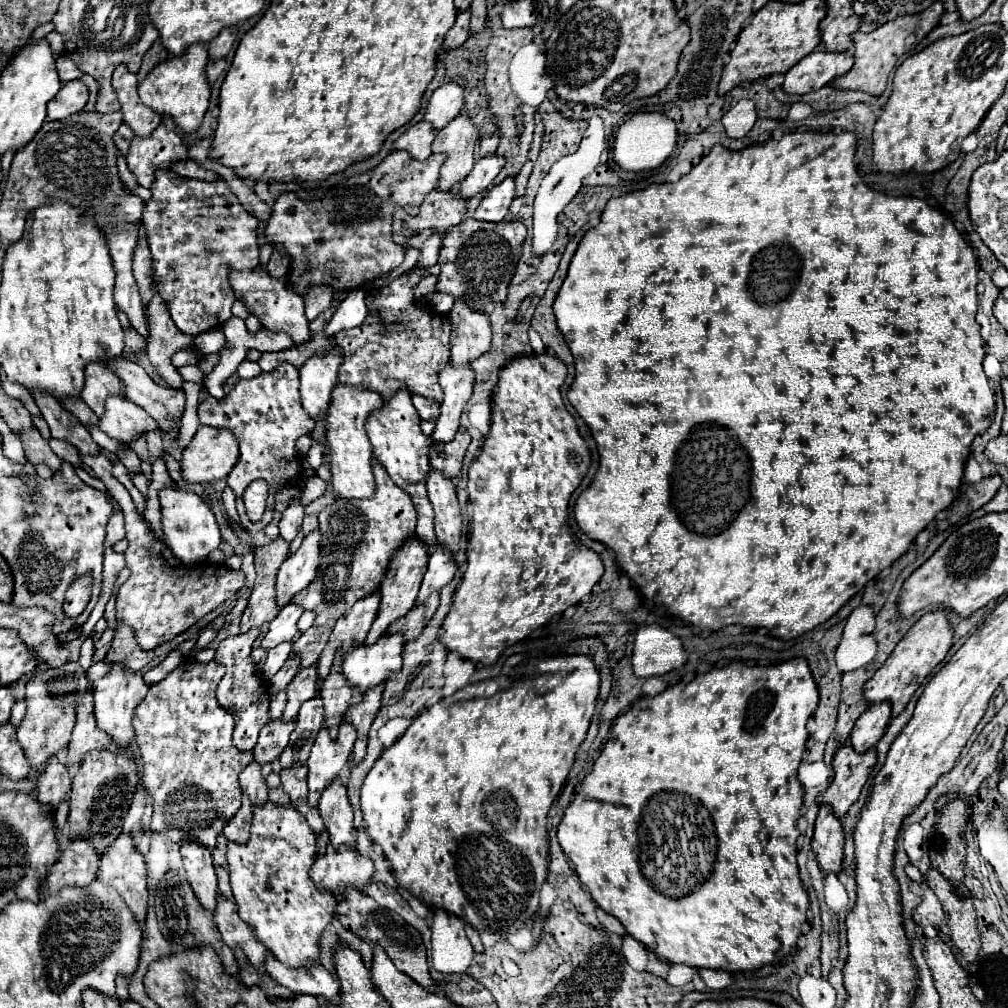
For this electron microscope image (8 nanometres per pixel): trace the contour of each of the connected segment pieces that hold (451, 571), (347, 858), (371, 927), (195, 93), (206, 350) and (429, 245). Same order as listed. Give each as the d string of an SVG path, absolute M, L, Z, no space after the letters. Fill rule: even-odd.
M439 547L429 557L429 567L427 567L425 577L423 577L423 583L421 583L421 589L419 589L415 605L425 603L425 599L433 591L441 591L445 585L449 585L451 579L453 579L453 575L455 575L455 561L453 561L453 557L451 557L449 551L445 551L443 547Z
M327 847L323 857L315 857L311 867L311 879L319 891L329 891L339 897L345 889L353 887L363 891L375 873L373 861L359 855L355 849Z
M347 891L345 901L337 907L337 913L343 915L339 919L341 919L345 929L355 933L359 939L371 939L371 941L379 943L385 949L385 953L389 955L389 959L395 963L395 967L401 969L403 973L407 973L421 987L425 987L427 991L443 987L443 985L435 983L429 975L429 967L427 967L427 959L425 959L425 945L423 945L421 933L415 927L411 927L409 923L405 923L395 911L389 911L389 909L375 905L375 901L371 897L367 897L365 893Z
M195 43L193 47L189 47L189 51L185 51L185 55L157 65L147 75L147 79L139 83L141 103L151 107L153 111L167 113L183 133L191 135L201 125L203 115L205 115L207 105L209 105L211 89L207 85L205 65L207 65L207 45L205 43L203 45Z
M221 327L217 329L211 329L211 331L205 331L201 335L195 337L195 347L203 353L203 355L209 355L209 353L215 353L223 347L223 341L225 341L225 335L221 331Z
M435 233L431 235L425 245L421 247L421 255L419 255L419 261L417 261L417 269L429 269L437 263L437 257L439 257L439 247L441 247L441 237Z

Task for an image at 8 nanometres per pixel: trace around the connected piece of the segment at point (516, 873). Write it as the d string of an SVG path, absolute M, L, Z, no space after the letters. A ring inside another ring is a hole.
M549 655L514 667L509 676L501 675L501 677L469 683L467 687L459 689L451 697L445 697L439 703L421 711L407 727L405 735L383 751L383 755L375 761L373 769L367 773L361 785L361 813L367 825L367 833L375 843L383 847L385 857L393 865L393 875L397 883L407 891L411 891L413 895L425 897L433 909L443 907L445 911L455 913L463 921L479 929L489 929L491 933L497 933L501 937L513 935L521 927L525 917L537 915L539 891L547 877L545 875L547 813L567 779L569 769L575 763L579 745L587 735L597 695L599 695L599 669L595 667L591 655Z

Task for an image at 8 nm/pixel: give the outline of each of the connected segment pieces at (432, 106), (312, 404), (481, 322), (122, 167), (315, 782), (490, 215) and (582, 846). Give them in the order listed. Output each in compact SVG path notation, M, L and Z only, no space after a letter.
M445 83L433 91L427 101L425 121L433 125L435 131L451 123L463 109L463 89L457 83Z
M337 347L325 355L309 357L301 367L301 401L303 409L321 421L331 401L331 391L337 385L337 371L341 365L341 351Z
M455 303L449 313L451 323L451 365L471 365L491 347L491 325L481 313L471 311L465 303Z
M118 151L117 154L117 167L121 180L128 186L129 189L138 187L139 184L137 183L134 175L129 171L127 167L125 157L120 155L120 151Z
M341 723L337 739L329 737L329 731L323 727L311 747L311 755L307 759L309 769L309 805L317 807L323 789L333 783L341 769L349 763L349 755L353 751L357 733L349 723Z
M507 177L501 185L495 185L481 205L475 211L475 219L479 221L505 221L509 215L511 201L515 197L515 179Z
M793 657L779 665L747 665L743 661L731 661L725 667L711 667L707 673L695 675L689 683L675 683L655 697L642 697L636 702L649 702L649 706L637 703L629 711L613 719L611 735L601 749L593 771L585 777L581 793L569 803L563 819L557 827L557 839L567 859L573 863L581 883L587 885L597 905L615 915L631 937L645 943L661 959L671 963L685 963L691 967L711 967L725 971L749 971L761 965L773 965L783 961L785 955L797 945L801 925L807 917L809 897L797 871L797 837L795 821L799 819L799 807L803 803L803 787L797 779L797 769L803 761L807 733L807 719L813 715L819 703L817 683L811 675L805 657Z

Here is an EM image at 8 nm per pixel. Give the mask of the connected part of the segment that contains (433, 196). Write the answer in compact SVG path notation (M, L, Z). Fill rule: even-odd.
M433 189L421 203L421 211L417 217L405 217L405 219L397 217L393 221L393 233L403 235L405 229L413 231L415 235L421 233L423 229L445 233L465 219L465 209L467 209L465 199L461 199L453 193L445 195L437 189Z

